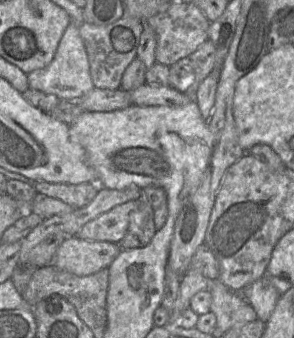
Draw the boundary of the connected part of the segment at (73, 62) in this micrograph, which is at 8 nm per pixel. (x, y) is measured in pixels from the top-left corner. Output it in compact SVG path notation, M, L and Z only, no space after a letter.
M72 21L67 26L53 60L46 67L27 74L29 87L68 101L76 101L94 88L86 49L78 30L79 25Z

